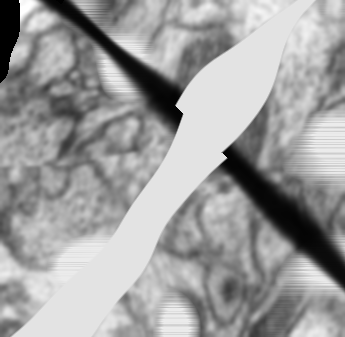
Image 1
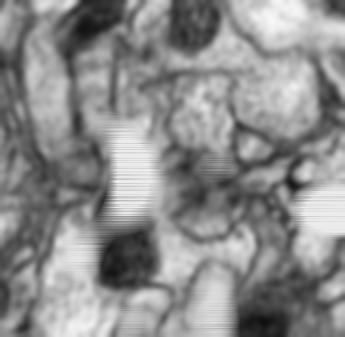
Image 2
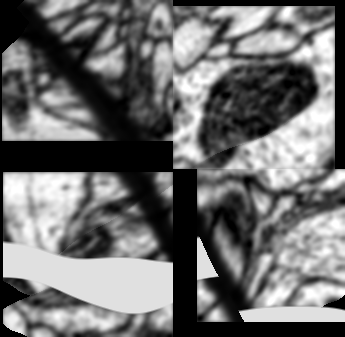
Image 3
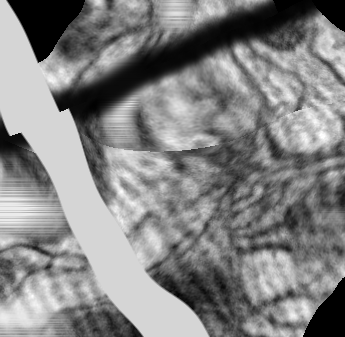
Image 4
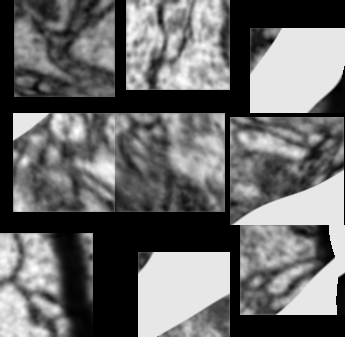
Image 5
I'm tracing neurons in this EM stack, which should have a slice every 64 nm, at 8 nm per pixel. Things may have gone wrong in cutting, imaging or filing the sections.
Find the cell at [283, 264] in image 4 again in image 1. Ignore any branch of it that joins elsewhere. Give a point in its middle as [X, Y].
[57, 56]

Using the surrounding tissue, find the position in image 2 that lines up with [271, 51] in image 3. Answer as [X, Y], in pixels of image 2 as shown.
[146, 291]

